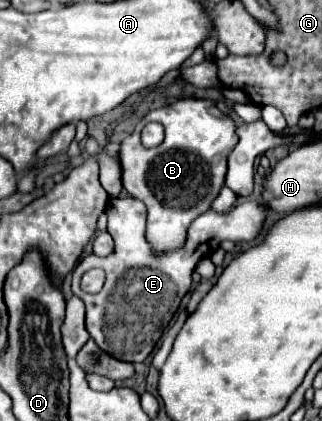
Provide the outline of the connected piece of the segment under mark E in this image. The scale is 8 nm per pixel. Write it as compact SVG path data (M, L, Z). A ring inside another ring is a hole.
M117 197L107 205L107 231L113 235L115 249L107 257L87 255L73 269L71 289L85 303L87 309L87 331L95 343L113 355L115 359L139 363L145 361L159 341L163 329L175 315L181 299L191 287L191 273L203 255L215 251L217 243L229 241L251 241L261 231L265 219L265 205L259 201L243 201L235 205L229 213L205 211L199 215L187 231L187 243L183 249L155 259L151 247L145 241L145 205L133 197ZM101 267L107 275L105 287L97 295L87 295L79 289L81 275L87 269Z

